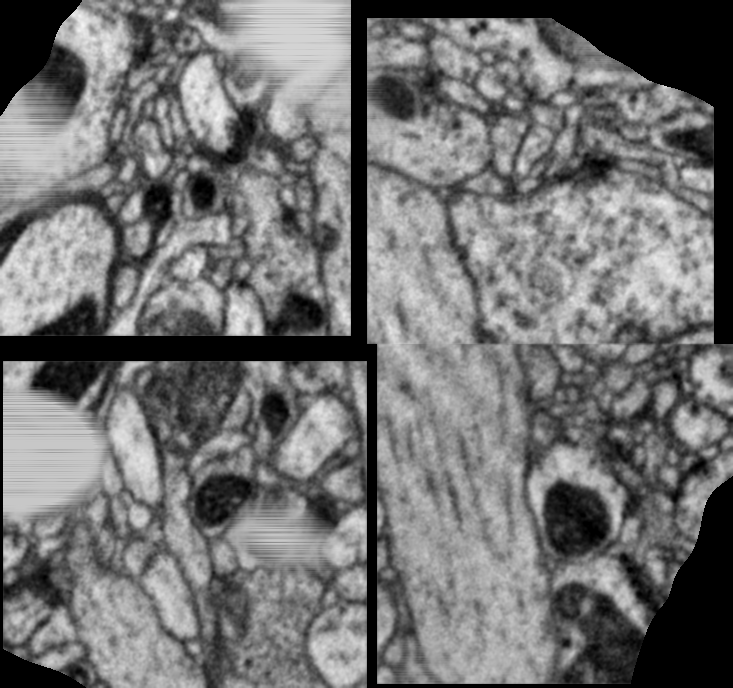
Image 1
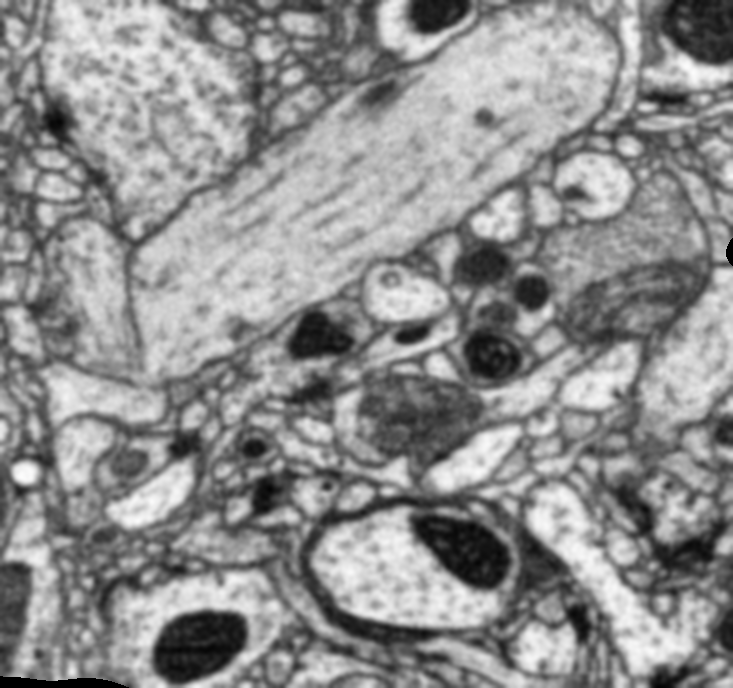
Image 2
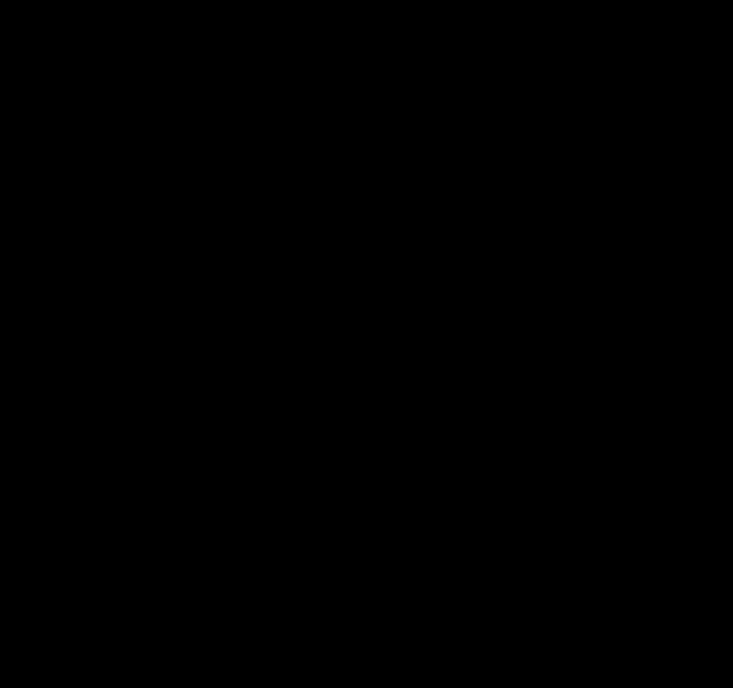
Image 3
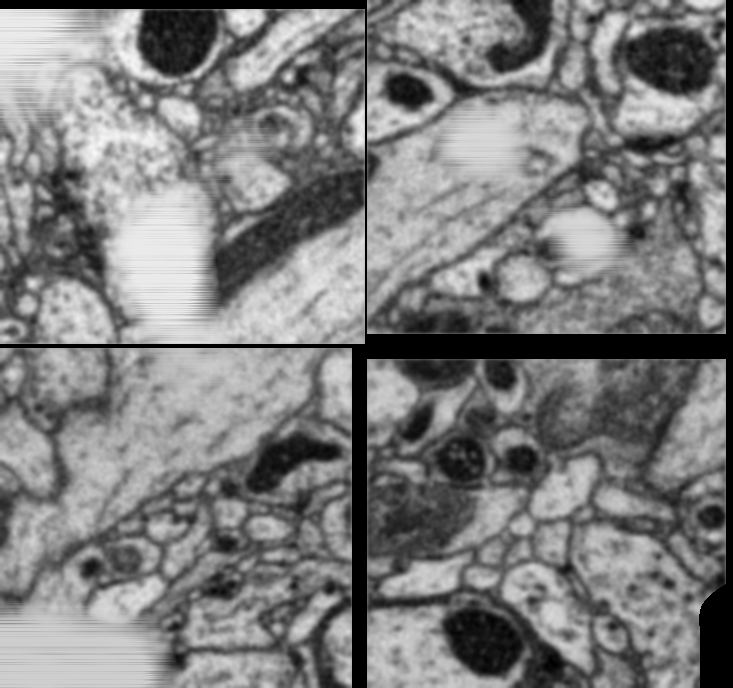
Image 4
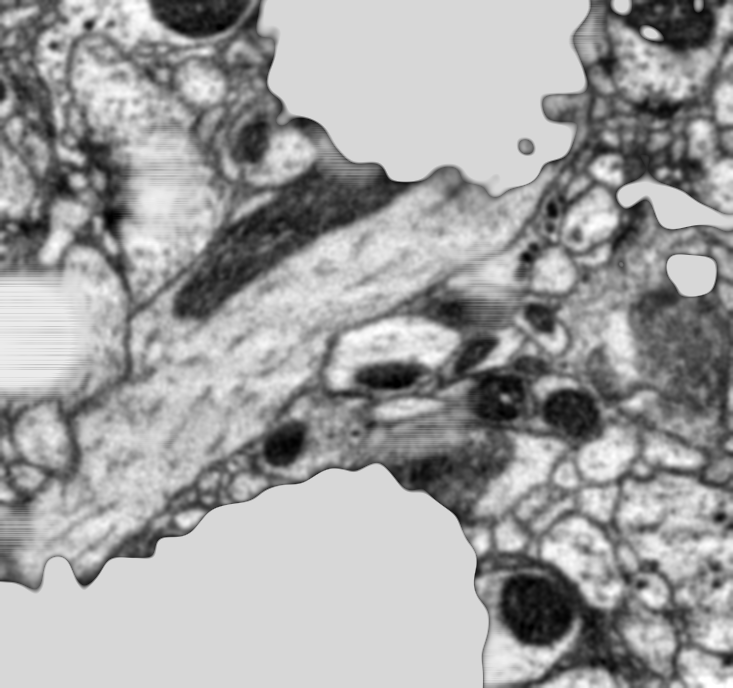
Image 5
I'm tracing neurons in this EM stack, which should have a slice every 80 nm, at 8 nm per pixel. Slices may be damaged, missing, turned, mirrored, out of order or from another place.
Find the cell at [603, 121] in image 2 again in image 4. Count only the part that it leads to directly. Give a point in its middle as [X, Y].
[610, 27]

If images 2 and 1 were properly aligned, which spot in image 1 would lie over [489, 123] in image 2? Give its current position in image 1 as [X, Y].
[447, 537]

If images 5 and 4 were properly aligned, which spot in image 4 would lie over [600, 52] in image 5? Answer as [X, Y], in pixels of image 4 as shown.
[585, 84]

